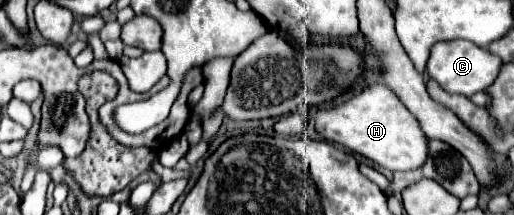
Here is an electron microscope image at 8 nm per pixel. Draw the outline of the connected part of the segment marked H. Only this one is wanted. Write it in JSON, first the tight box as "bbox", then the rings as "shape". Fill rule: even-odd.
{"bbox":[309,83,427,171],"shape":[[[369,83],[363,91],[353,95],[341,105],[329,109],[309,111],[309,127],[313,127],[325,141],[337,143],[365,159],[389,169],[389,171],[409,171],[423,165],[427,157],[427,137],[421,135],[417,119],[397,101],[383,83]]]}

